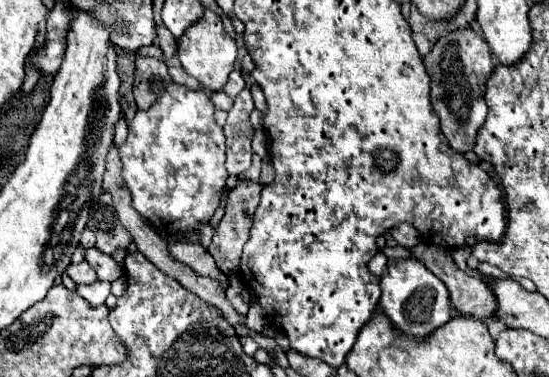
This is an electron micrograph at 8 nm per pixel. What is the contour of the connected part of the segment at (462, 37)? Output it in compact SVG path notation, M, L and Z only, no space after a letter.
M471 27L447 31L437 39L427 55L423 55L427 73L431 77L431 105L441 119L441 131L457 153L467 153L475 145L475 135L485 121L485 79L491 75L495 63L485 39Z

